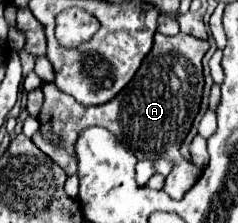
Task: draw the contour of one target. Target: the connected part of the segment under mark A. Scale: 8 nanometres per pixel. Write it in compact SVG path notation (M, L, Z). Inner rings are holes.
M162 33L154 35L154 45L146 59L142 61L140 69L136 71L134 79L106 105L82 107L70 95L58 91L54 85L44 85L44 107L38 117L40 121L40 137L32 137L36 147L48 155L72 176L77 172L77 159L74 151L74 139L80 129L90 125L106 127L124 147L128 147L136 159L154 159L162 157L170 161L174 173L180 173L180 181L176 181L172 189L172 197L180 199L200 177L200 169L194 167L188 159L182 157L180 147L184 137L188 135L194 117L200 111L202 89L204 89L204 75L202 75L202 57L208 51L208 41L196 39L186 33L178 33L174 37L166 37ZM50 135L58 135L62 139L62 147L52 145Z

